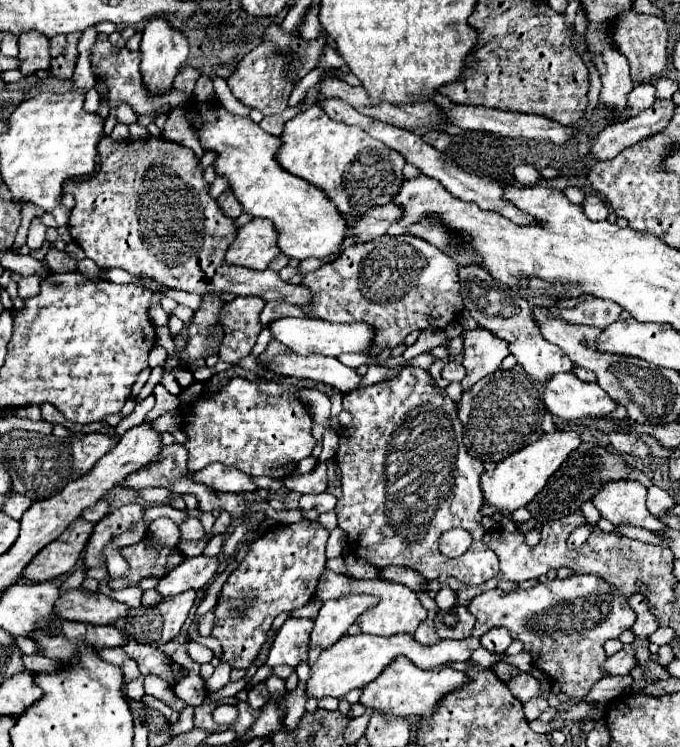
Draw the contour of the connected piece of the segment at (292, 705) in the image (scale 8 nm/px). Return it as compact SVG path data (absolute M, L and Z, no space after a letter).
M289 693L287 695L287 719L285 719L285 727L289 731L295 731L299 727L301 717L305 715L305 697L303 693Z

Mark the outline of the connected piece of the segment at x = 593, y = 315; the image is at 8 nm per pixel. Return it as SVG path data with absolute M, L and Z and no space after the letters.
M591 299L591 301L583 301L579 305L575 305L573 309L557 309L551 307L549 309L553 315L563 317L569 323L577 323L577 325L593 325L593 327L607 327L611 323L615 323L621 315L621 305L613 303L613 301L605 301L605 299Z

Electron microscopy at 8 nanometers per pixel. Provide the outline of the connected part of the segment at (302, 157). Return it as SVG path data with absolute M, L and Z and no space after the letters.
M313 105L285 123L275 159L291 175L321 189L343 217L359 217L371 207L389 203L405 181L405 159L397 151L369 137L363 129L331 121L319 105Z

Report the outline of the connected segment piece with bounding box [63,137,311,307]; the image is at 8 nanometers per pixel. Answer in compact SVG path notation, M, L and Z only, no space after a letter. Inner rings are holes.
M103 137L97 149L101 153L99 173L81 183L67 181L63 191L73 193L77 201L69 217L69 233L73 241L85 251L85 255L93 259L101 269L119 267L129 273L149 277L163 287L199 295L231 291L235 295L257 295L265 301L289 301L297 307L309 303L309 289L281 281L279 273L273 269L253 271L225 263L225 251L233 243L237 227L233 219L221 213L217 201L211 199L209 185L205 183L203 171L199 167L199 159L191 149L155 137L139 141L113 141L111 137Z

